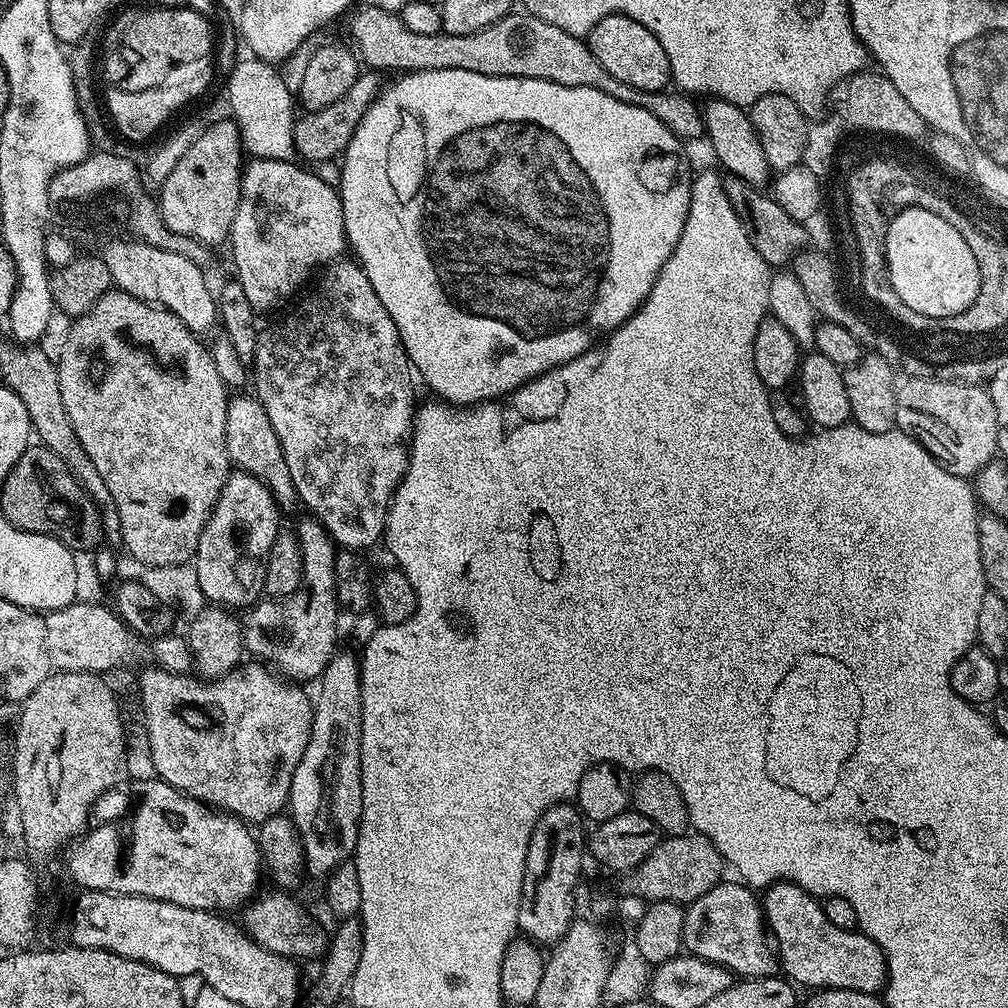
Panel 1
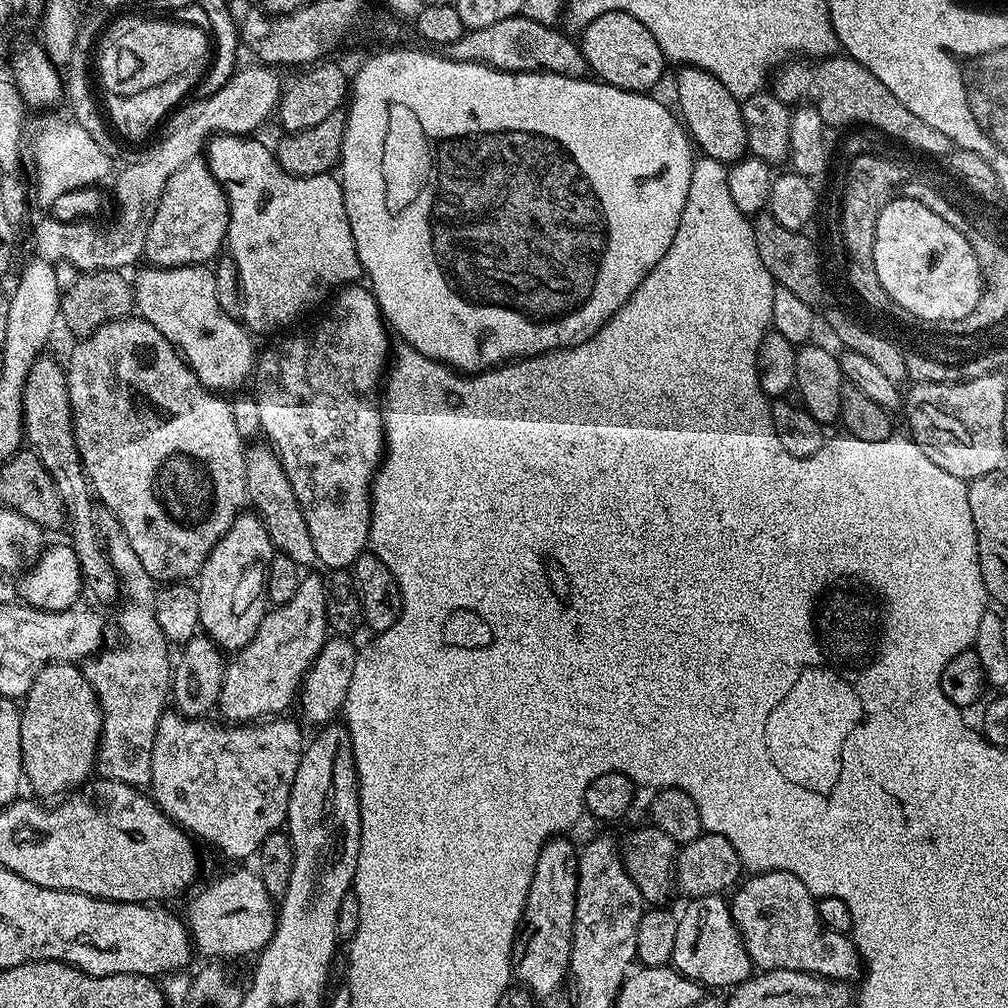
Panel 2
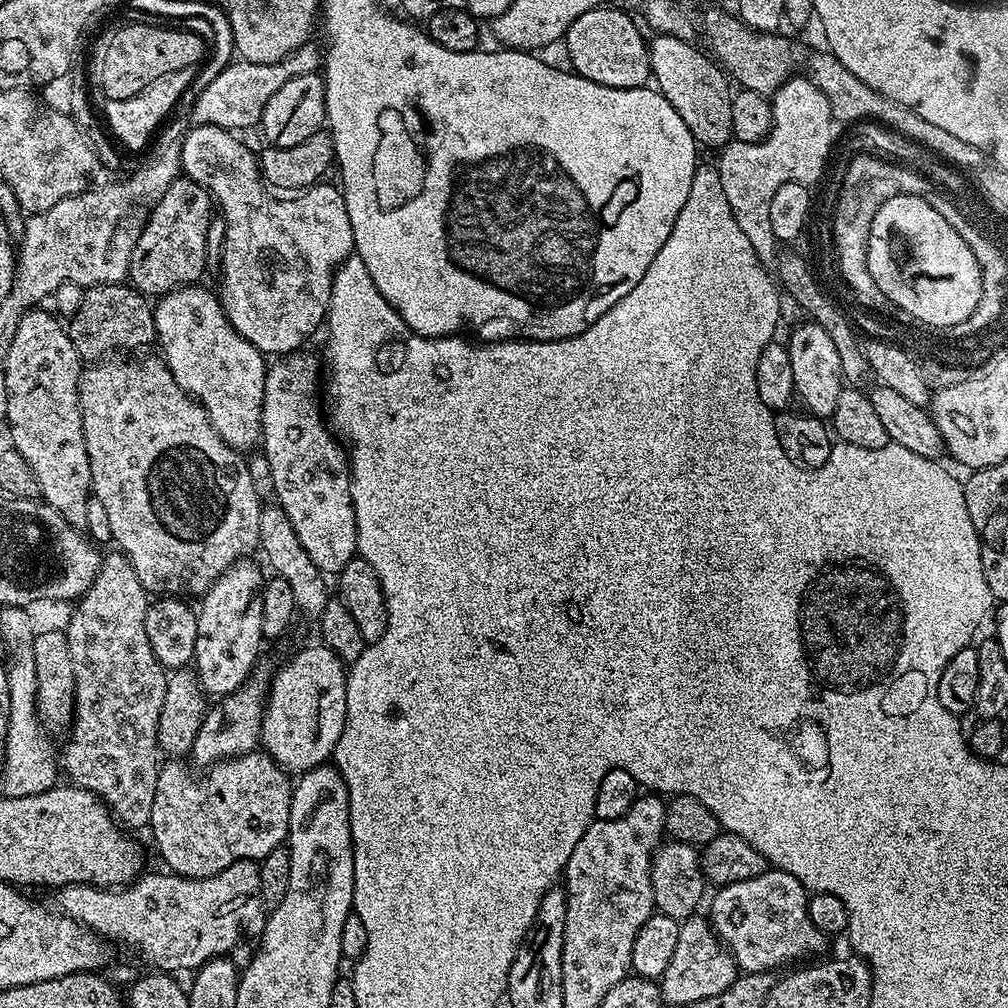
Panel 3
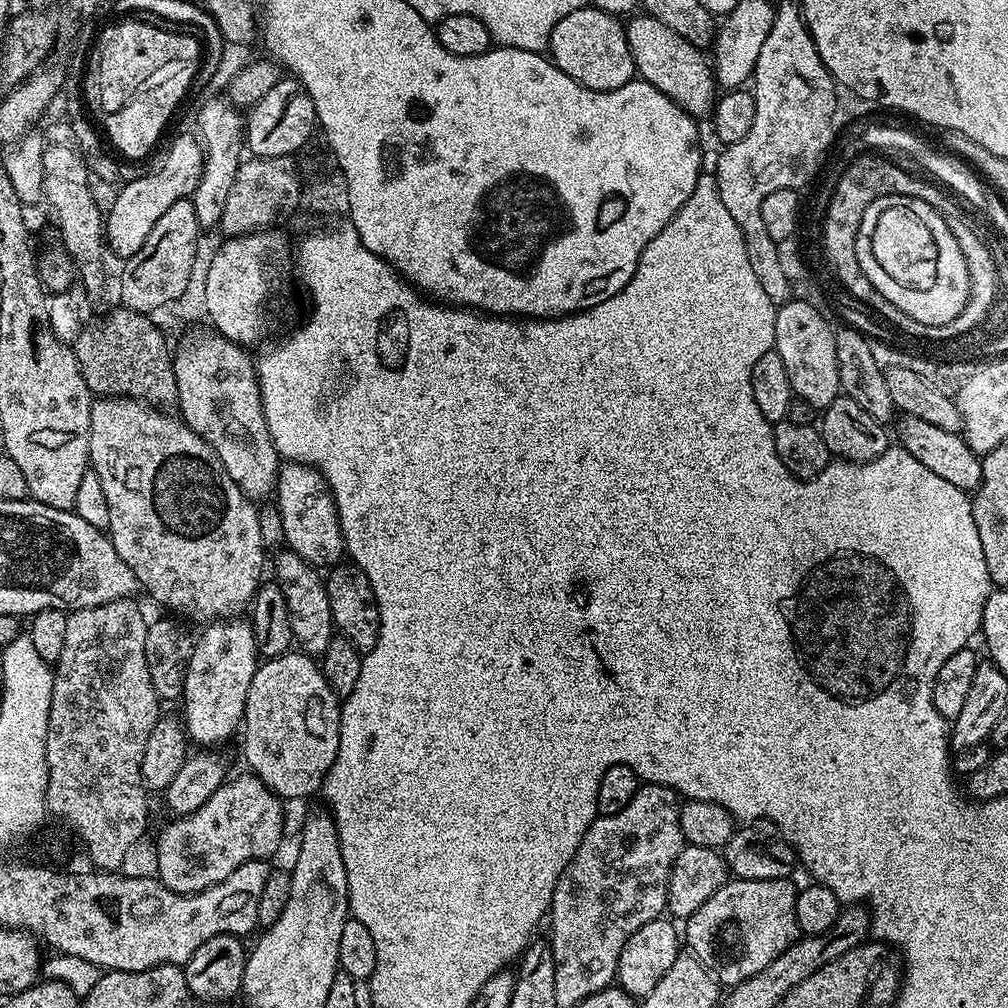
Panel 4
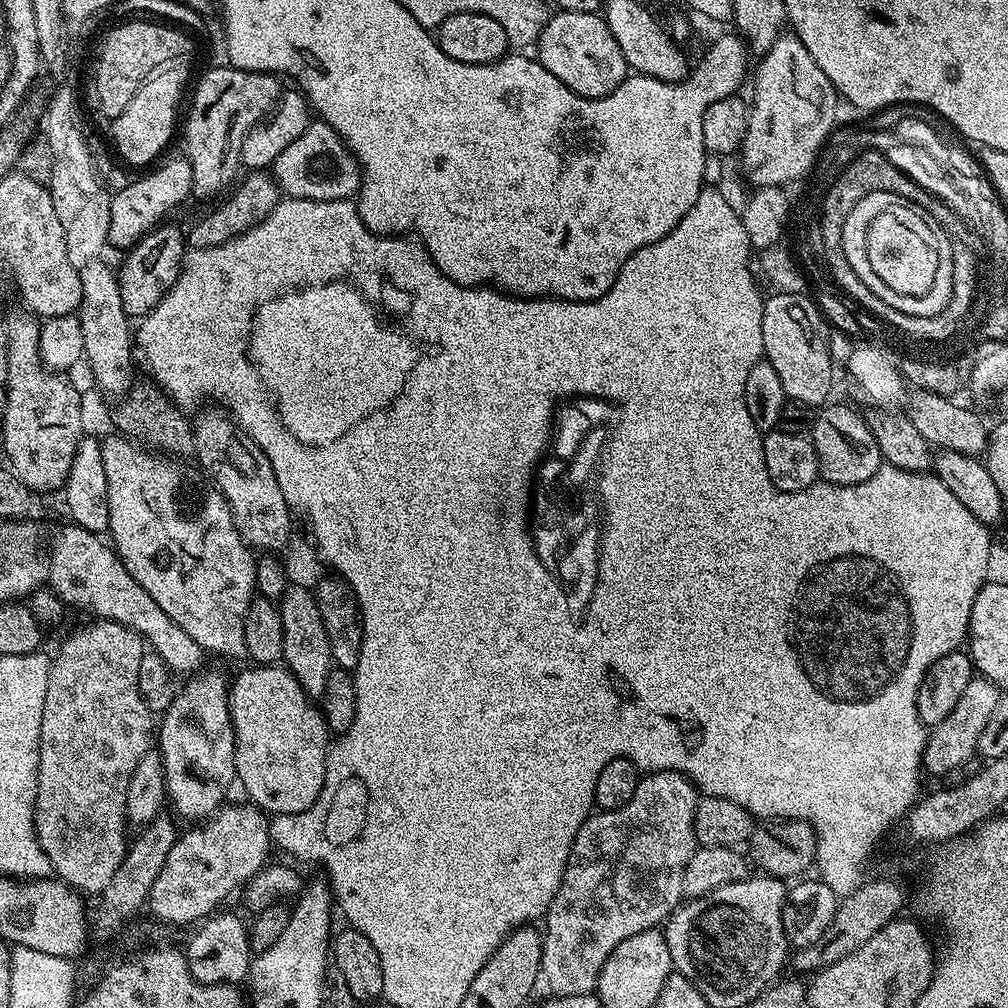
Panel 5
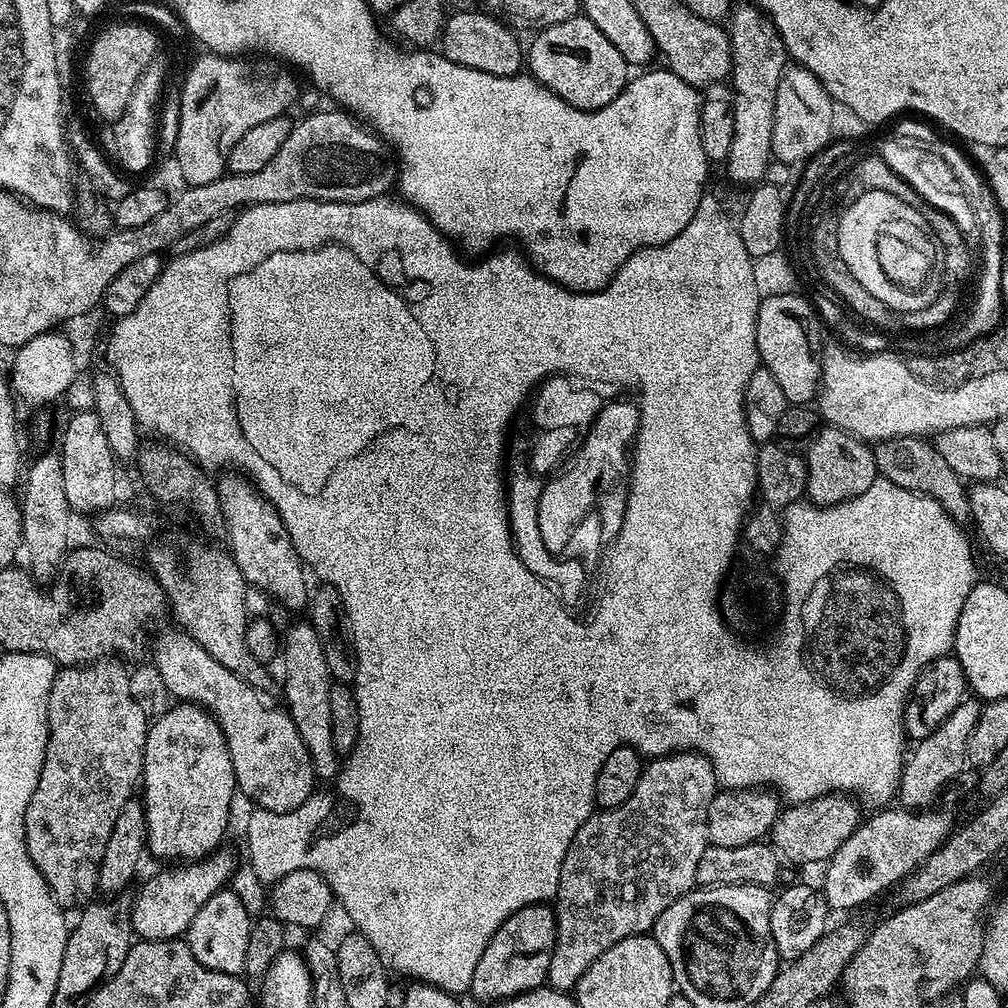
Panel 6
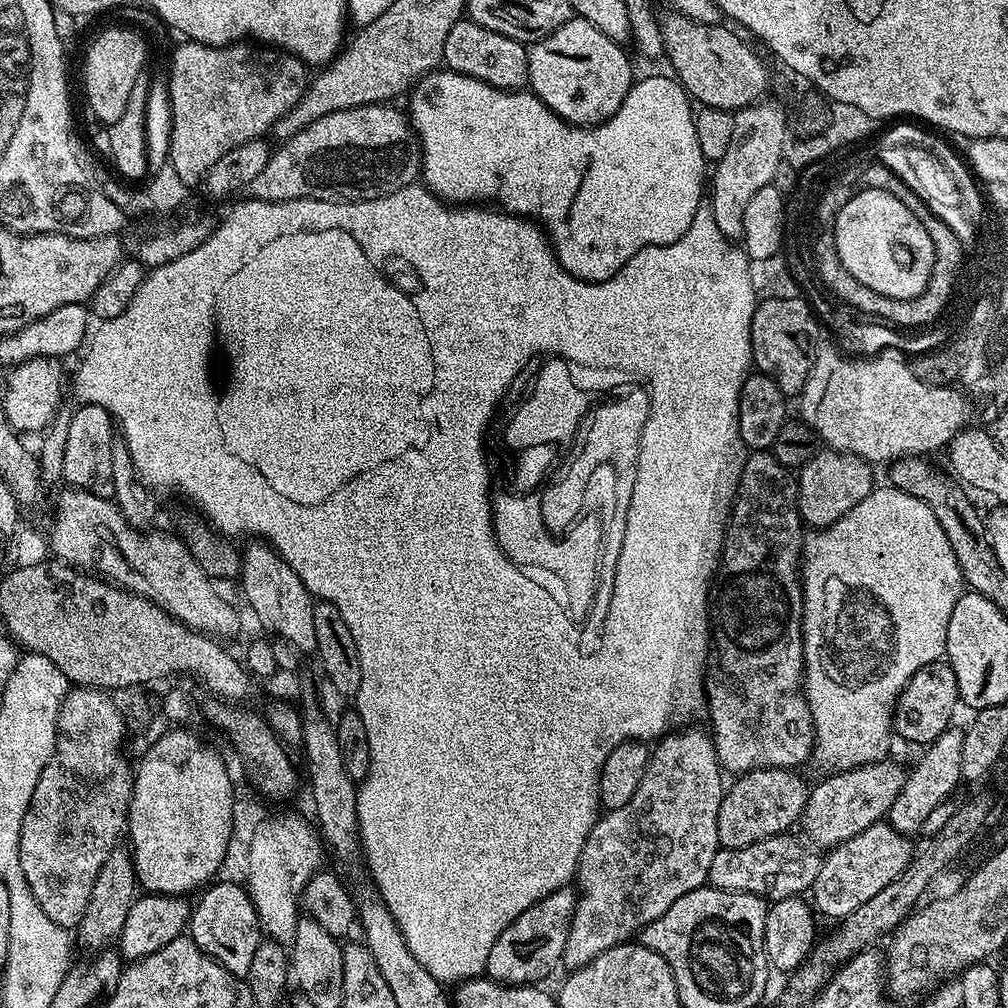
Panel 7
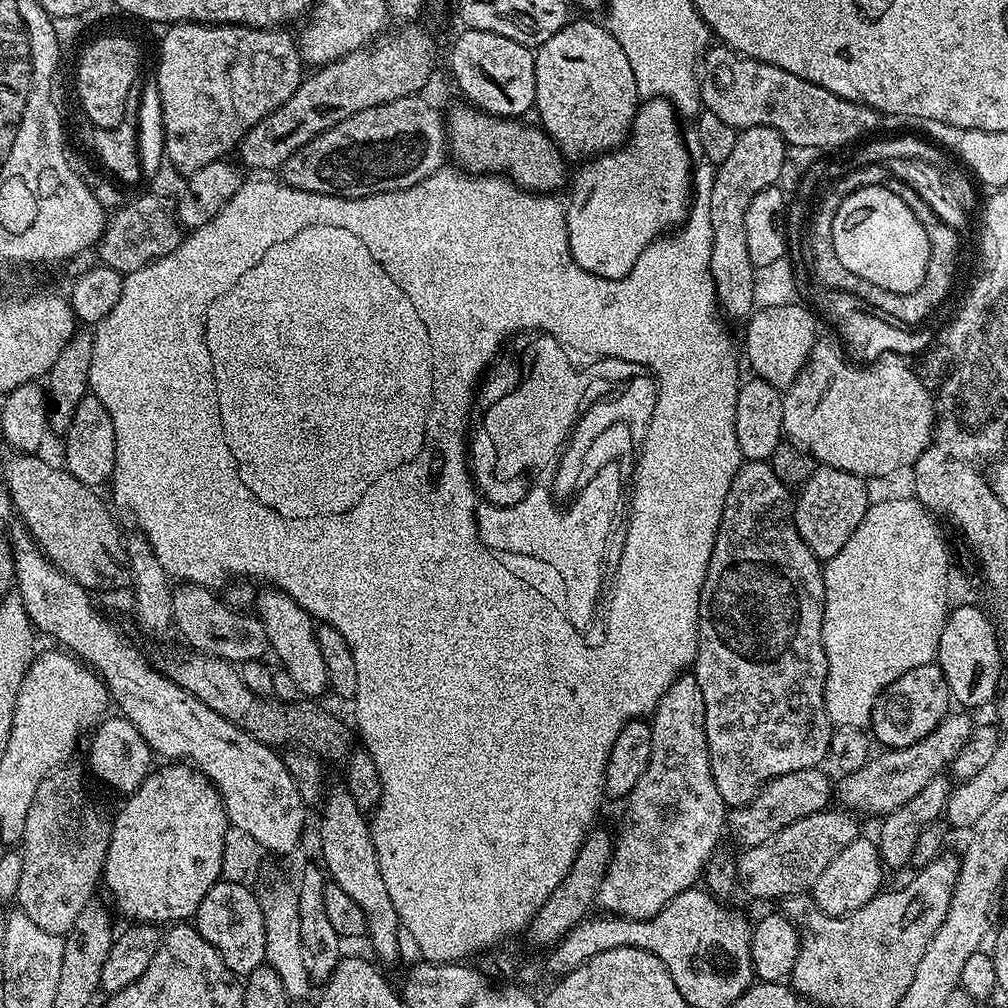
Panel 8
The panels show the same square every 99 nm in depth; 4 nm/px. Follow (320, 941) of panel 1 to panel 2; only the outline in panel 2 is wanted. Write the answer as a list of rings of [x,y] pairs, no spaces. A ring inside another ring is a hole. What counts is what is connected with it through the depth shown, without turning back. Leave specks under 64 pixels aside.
[[[259,871],[228,872],[208,884],[188,904],[186,923],[195,951],[204,956],[248,956],[258,954],[276,929],[277,905],[262,886]]]

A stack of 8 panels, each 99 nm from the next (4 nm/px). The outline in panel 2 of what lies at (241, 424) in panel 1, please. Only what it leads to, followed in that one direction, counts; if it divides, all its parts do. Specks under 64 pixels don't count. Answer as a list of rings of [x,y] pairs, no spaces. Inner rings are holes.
[[[252,442],[245,447],[244,465],[246,466],[246,486],[248,500],[254,507],[255,515],[260,517],[266,534],[270,538],[273,549],[279,555],[289,556],[295,564],[307,566],[317,563],[314,542],[310,538],[310,530],[306,526],[306,518],[300,509],[298,498],[294,498],[294,490],[290,486],[290,478],[286,478],[286,470],[282,466],[276,449],[264,442]]]

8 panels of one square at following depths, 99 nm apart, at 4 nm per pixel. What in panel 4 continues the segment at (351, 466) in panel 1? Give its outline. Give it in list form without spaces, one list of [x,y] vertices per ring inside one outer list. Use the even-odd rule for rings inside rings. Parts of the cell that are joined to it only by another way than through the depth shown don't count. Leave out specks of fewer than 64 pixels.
[[[299,462],[285,463],[276,478],[274,503],[281,512],[284,544],[307,564],[332,566],[345,555],[344,535],[340,529],[336,503],[319,468]]]

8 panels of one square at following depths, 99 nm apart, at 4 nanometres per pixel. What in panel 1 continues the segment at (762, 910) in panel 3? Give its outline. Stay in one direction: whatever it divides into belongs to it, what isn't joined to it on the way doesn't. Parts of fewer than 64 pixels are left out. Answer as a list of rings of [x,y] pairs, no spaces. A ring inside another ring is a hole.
[[[777,882],[771,885],[763,893],[762,907],[779,967],[789,981],[805,984],[808,990],[841,988],[883,993],[888,982],[888,963],[878,942],[859,930],[838,930],[838,926],[826,918],[823,903],[799,884]]]

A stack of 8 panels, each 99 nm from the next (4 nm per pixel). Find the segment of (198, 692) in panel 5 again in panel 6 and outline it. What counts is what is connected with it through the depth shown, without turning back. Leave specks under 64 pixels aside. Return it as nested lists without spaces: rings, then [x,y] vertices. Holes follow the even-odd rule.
[[[176,702],[164,715],[148,725],[148,737],[144,747],[142,773],[142,803],[148,822],[147,851],[168,862],[195,862],[221,847],[228,832],[228,819],[232,816],[232,799],[237,798],[234,765],[231,761],[227,740],[219,722],[198,704]]]

